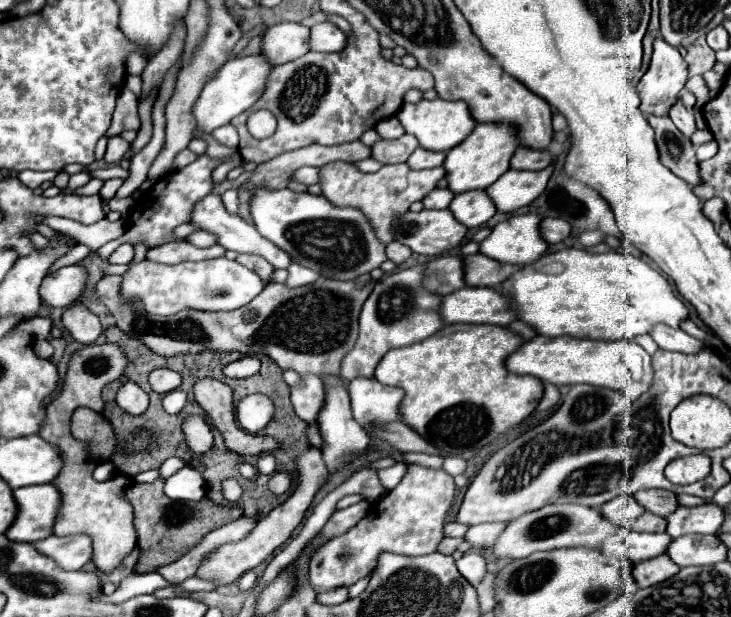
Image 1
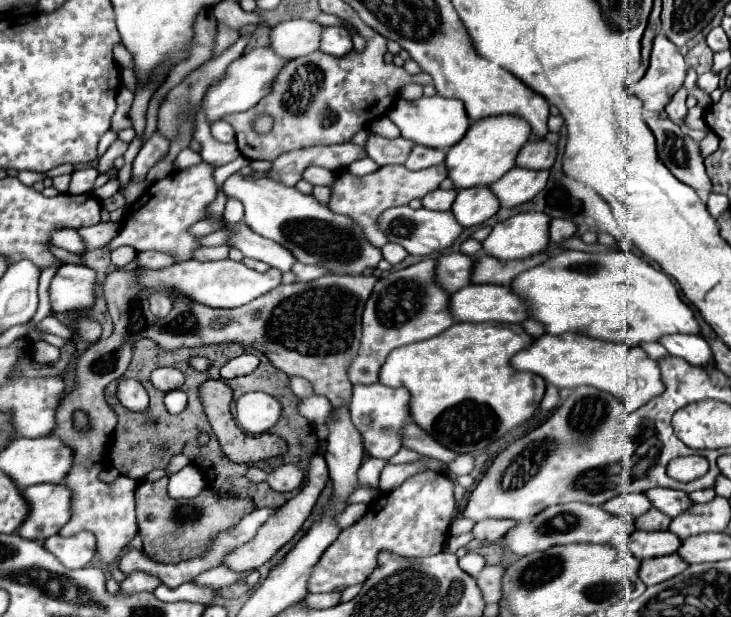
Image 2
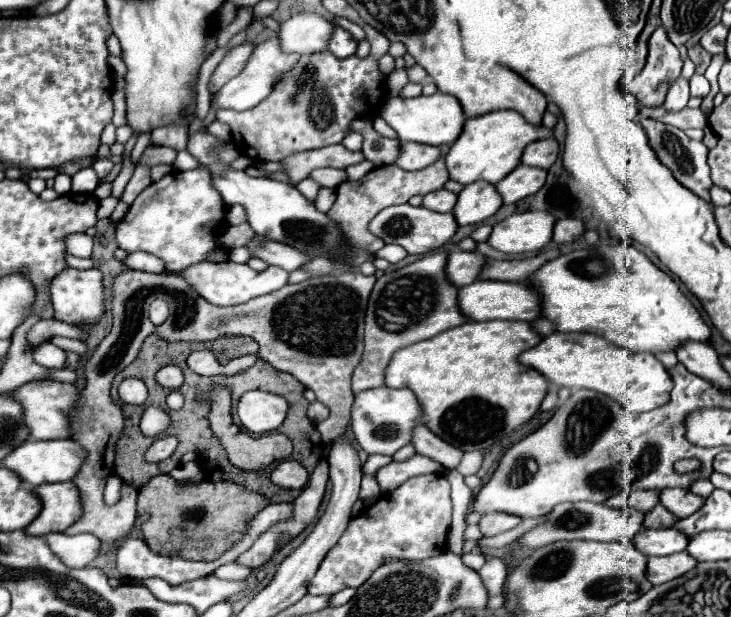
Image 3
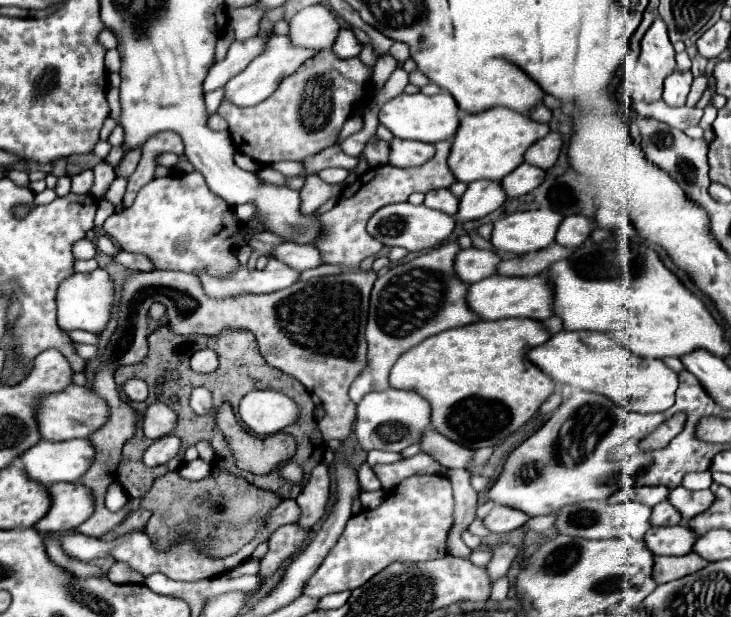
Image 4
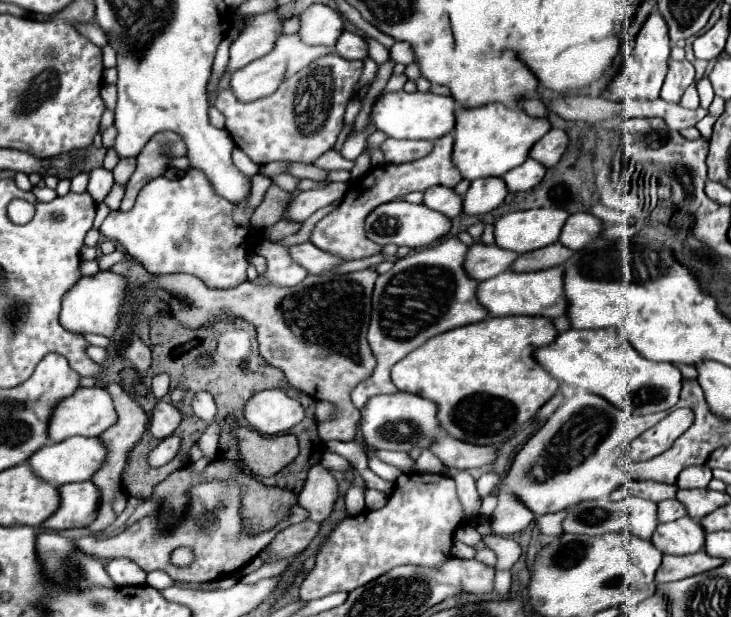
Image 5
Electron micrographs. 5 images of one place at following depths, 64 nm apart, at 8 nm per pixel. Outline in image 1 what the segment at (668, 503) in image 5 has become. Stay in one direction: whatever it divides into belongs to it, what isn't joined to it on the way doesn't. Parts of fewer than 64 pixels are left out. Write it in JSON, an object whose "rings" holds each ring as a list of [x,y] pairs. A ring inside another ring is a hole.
{"rings":[[[644,512],[640,518],[634,520],[632,530],[636,530],[636,532],[664,532],[666,530],[666,520],[660,518],[660,516]]]}

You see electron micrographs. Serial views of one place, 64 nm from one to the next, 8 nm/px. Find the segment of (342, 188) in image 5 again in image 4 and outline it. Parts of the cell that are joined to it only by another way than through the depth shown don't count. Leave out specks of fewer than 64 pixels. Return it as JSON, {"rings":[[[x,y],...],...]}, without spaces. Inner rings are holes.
{"rings":[[[316,174],[306,176],[306,184],[300,190],[300,198],[302,198],[302,212],[310,214],[316,212],[316,208],[320,204],[324,204],[328,198],[336,198],[340,194],[340,190],[344,188],[344,184],[326,184],[322,182]]]}

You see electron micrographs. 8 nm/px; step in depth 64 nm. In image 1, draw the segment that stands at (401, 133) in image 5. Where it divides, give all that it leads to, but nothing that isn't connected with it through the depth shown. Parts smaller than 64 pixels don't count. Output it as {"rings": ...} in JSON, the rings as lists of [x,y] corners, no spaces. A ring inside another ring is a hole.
{"rings":[[[436,98],[436,100],[420,100],[418,104],[406,102],[396,116],[402,122],[406,134],[414,134],[422,148],[428,148],[434,152],[448,152],[450,148],[458,146],[476,128],[476,120],[472,120],[472,112],[468,112],[468,104],[460,100],[448,102],[448,100]]]}

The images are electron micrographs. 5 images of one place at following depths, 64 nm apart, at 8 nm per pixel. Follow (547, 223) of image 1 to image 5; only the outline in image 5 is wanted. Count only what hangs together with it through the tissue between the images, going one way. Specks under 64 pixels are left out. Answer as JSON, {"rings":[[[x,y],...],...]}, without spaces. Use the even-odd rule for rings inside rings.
{"rings":[[[572,214],[562,232],[560,232],[560,244],[572,250],[580,250],[588,240],[596,238],[602,230],[602,222],[592,214]]]}

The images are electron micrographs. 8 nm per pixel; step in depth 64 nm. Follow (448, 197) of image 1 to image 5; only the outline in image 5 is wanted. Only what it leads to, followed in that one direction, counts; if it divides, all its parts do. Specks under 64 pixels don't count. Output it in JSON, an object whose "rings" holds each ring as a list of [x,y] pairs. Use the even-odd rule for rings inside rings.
{"rings":[[[432,186],[424,192],[424,206],[442,212],[448,218],[454,218],[462,212],[462,196],[458,196],[452,188]]]}

